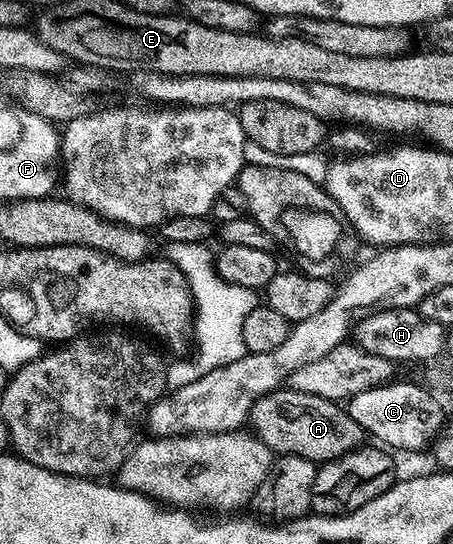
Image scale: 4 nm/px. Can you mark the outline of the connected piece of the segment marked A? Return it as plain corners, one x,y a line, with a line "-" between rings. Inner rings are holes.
289,388
265,394
251,408
248,422
275,455
304,456
304,460
312,460
315,464
351,454
368,438
366,430
360,428
360,424
356,424
356,420
352,420
349,412
339,403

